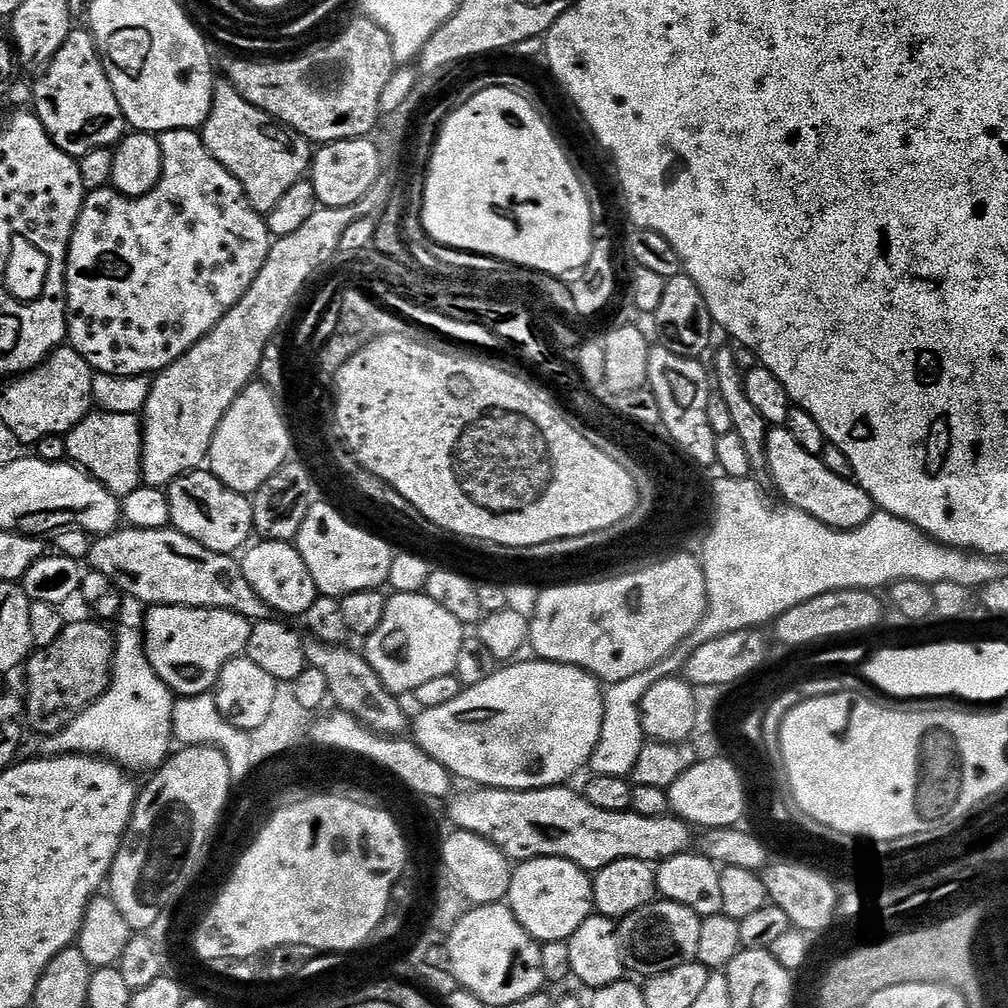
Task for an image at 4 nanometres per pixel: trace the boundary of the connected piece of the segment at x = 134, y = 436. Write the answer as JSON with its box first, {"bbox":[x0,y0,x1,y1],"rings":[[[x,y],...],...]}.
{"bbox":[67,411,144,498],"rings":[[[93,411],[78,426],[74,426],[72,431],[67,433],[68,455],[67,459],[71,463],[81,467],[89,476],[92,476],[106,490],[110,490],[117,498],[123,498],[130,494],[130,490],[139,488],[142,483],[144,471],[142,470],[142,450],[144,449],[144,430],[141,417],[137,414],[114,414],[113,412]]]}

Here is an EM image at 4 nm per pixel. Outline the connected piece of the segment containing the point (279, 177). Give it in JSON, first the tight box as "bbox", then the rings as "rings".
{"bbox":[202,82,314,214],"rings":[[[227,82],[217,83],[212,89],[212,109],[202,135],[206,150],[238,178],[248,201],[261,214],[272,212],[282,202],[282,194],[294,182],[305,179],[312,166],[314,148],[305,136],[267,116]]]}

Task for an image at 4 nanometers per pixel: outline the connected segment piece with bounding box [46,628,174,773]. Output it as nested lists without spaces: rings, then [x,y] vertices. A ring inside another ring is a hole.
[[[124,628],[117,631],[115,637],[112,680],[107,690],[86,710],[79,712],[61,732],[47,737],[47,751],[52,754],[103,756],[133,773],[143,768],[155,770],[168,759],[174,748],[174,693],[150,666],[143,635],[137,629],[135,632],[132,628]]]

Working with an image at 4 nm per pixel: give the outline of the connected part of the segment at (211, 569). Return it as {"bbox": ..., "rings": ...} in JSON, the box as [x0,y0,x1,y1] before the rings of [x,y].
{"bbox":[86,526,274,622],"rings":[[[124,526],[93,539],[88,546],[86,564],[91,571],[106,574],[125,597],[133,596],[144,606],[182,604],[186,608],[229,608],[253,622],[274,616],[271,606],[262,602],[254,594],[254,586],[246,582],[239,559],[206,550],[206,546],[194,542],[194,538],[186,538],[186,534],[171,526],[158,530]]]}

